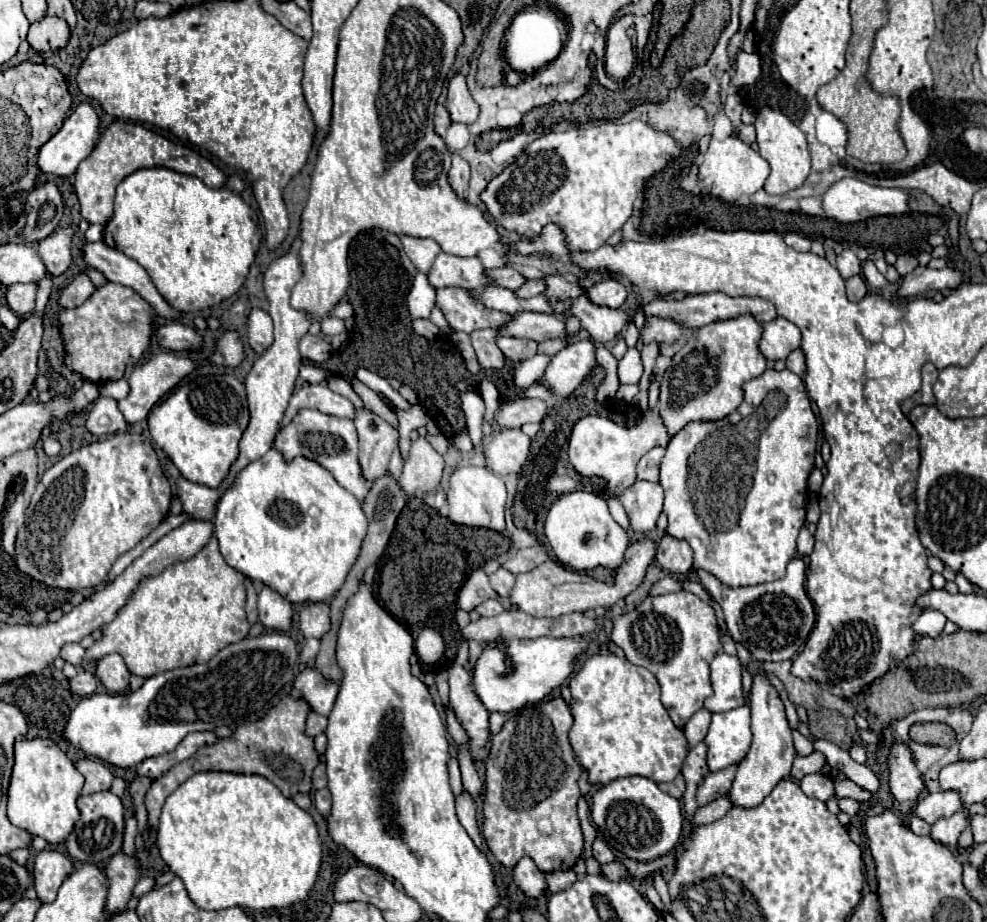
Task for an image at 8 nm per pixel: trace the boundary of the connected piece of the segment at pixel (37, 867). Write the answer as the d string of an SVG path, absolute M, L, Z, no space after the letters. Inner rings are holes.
M44 849L36 855L32 877L34 889L42 903L52 903L56 899L56 891L60 883L72 873L72 861L69 857L54 849Z

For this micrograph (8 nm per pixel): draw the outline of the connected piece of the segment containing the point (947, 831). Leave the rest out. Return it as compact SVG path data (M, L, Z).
M962 807L960 811L956 811L952 817L948 819L940 819L932 825L932 839L942 843L942 845L948 845L948 847L954 847L958 843L958 837L960 833L970 825L970 819L968 819L968 809Z

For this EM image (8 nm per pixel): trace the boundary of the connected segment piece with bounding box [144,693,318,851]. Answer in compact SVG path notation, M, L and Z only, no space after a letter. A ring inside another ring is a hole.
M288 693L280 695L280 701L264 713L258 721L246 721L236 727L236 731L220 739L212 745L200 747L190 759L184 763L174 765L168 769L164 775L152 781L152 787L146 793L146 809L148 809L148 829L144 833L144 851L150 851L156 841L156 827L158 827L158 817L164 807L166 797L188 777L194 773L204 773L204 771L226 771L226 773L242 773L242 775L262 775L270 783L274 783L286 797L294 797L296 793L310 793L312 783L312 771L318 765L318 753L314 751L312 739L304 735L304 723L310 713L310 707L302 699L292 699Z

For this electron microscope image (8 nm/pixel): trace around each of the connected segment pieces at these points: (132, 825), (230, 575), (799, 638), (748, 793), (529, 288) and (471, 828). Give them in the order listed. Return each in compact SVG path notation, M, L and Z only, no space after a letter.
M128 817L126 819L126 831L124 831L124 853L128 855L134 855L134 839L136 839L136 833L138 833L138 827L136 827L136 817Z
M210 541L192 559L170 565L156 577L140 579L138 589L130 593L130 599L126 601L126 605L116 613L116 619L100 627L102 637L94 641L92 647L86 649L84 663L96 665L102 657L110 653L118 653L124 659L128 671L144 679L164 671L178 669L178 667L208 663L222 647L230 643L238 643L240 639L248 635L250 623L246 621L244 603L246 603L244 577L236 569L224 563L224 557L220 555L216 547L216 541Z
M792 559L782 579L754 587L726 587L704 569L696 569L696 575L704 589L720 603L732 639L736 643L742 643L756 661L766 663L792 659L792 655L796 655L798 649L806 643L808 633L814 627L816 615L812 601L808 599L804 589L806 565L802 563L802 559Z
M766 673L754 675L754 683L752 683L752 691L750 691L750 709L752 709L754 739L752 739L748 755L738 765L736 779L728 793L732 799L732 805L740 805L740 807L760 805L762 799L776 787L776 783L790 775L792 761L796 755L794 745L792 745L792 731L790 731L788 719L786 719L786 711L784 711L784 703L780 699L778 691L774 689L774 685L770 683L770 679L766 677Z
M530 279L530 281L526 281L526 285L520 287L516 293L518 293L518 295L524 295L524 297L528 299L528 297L540 295L540 293L544 293L544 291L546 291L544 279Z
M462 791L458 797L456 797L456 815L458 815L458 821L460 825L466 829L466 833L472 837L472 841L484 849L484 837L480 835L480 829L478 829L478 819L476 819L476 803L472 799L470 793Z

